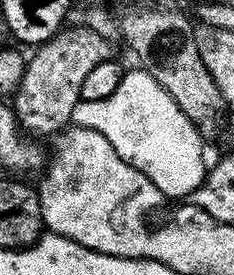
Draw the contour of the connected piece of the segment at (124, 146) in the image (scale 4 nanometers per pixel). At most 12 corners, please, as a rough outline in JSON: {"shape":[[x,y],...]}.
{"shape":[[146,69],[74,126],[107,138],[165,197],[208,175],[204,136]]}

